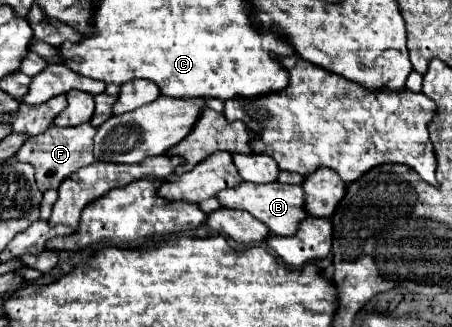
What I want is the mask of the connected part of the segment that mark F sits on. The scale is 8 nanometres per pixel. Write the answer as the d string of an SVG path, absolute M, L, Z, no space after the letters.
M90 123L84 125L76 125L76 127L58 127L58 125L50 125L42 135L30 137L16 153L18 161L24 163L32 163L34 171L36 171L36 185L38 189L44 193L48 189L58 189L58 185L72 173L76 173L78 169L94 163L94 155L92 155L92 137L94 137L96 129Z

